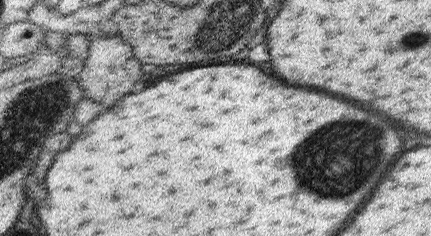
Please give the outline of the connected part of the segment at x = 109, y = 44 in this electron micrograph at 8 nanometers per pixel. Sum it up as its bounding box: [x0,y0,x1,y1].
[79,34,143,108]

